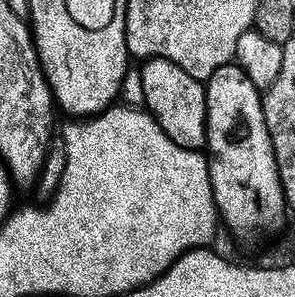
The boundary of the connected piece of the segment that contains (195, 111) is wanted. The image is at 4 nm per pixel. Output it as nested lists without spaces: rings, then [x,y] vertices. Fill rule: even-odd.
[[[162,57],[147,58],[138,70],[145,95],[143,108],[151,113],[162,131],[166,131],[166,135],[178,143],[178,147],[203,150],[208,139],[204,82],[194,79],[194,75],[188,75],[182,67],[178,67],[178,63]]]

